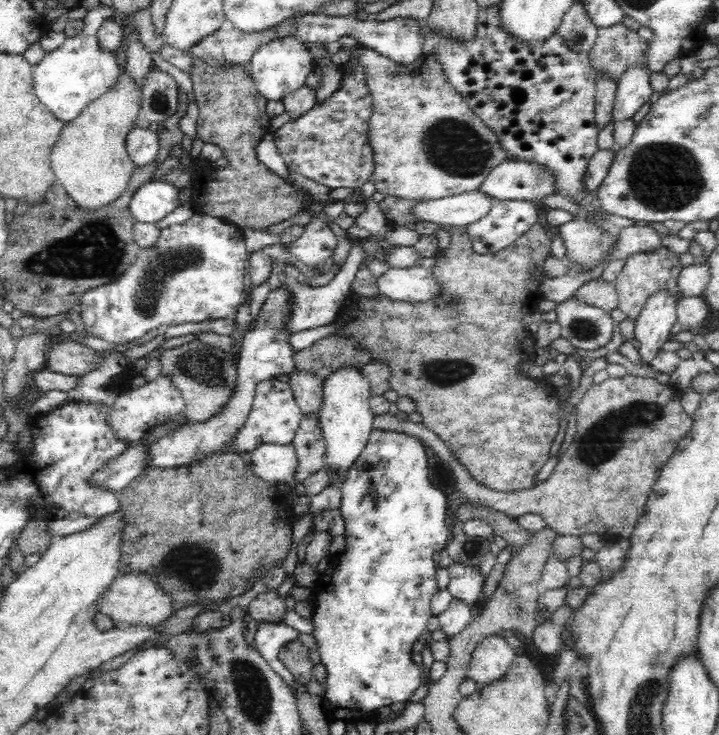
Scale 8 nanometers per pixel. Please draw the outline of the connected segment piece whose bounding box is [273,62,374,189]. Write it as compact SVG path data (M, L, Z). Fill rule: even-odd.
M357 62L351 72L345 72L342 66L340 68L342 82L337 91L304 116L284 123L273 133L273 139L278 154L290 170L330 189L360 188L370 181L374 170L370 145L366 144L371 99L368 98L366 77L362 76L362 65Z

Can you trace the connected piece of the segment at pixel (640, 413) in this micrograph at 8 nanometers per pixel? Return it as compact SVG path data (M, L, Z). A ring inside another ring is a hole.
M630 375L622 378L609 377L604 382L592 385L577 404L576 434L567 452L560 457L552 475L532 488L498 492L477 484L462 464L451 469L456 477L457 488L464 499L494 509L508 518L517 520L526 514L536 514L544 519L546 526L560 536L599 534L606 541L628 539L634 530L635 522L643 514L647 504L650 486L658 478L658 470L674 455L679 439L682 439L692 426L692 416L682 409L682 392L670 385L661 384L655 378Z

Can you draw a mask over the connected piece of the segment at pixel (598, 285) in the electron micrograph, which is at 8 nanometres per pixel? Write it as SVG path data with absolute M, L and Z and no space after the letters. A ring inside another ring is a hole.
M596 278L585 282L575 292L574 296L580 302L601 308L607 313L617 308L619 301L615 283L608 282L603 278Z

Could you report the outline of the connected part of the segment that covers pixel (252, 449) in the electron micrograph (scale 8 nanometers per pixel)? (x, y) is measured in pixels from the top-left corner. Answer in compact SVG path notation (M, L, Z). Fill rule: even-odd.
M276 377L262 380L262 382L258 382L256 390L254 390L254 400L251 404L251 411L247 419L231 442L228 445L223 445L223 448L218 451L193 457L193 460L185 466L192 466L192 464L198 464L198 462L202 462L202 460L208 460L208 457L221 454L246 453L249 455L255 453L260 446L266 444L292 444L302 414L303 412L300 410L294 398L288 382L281 382L277 380Z

